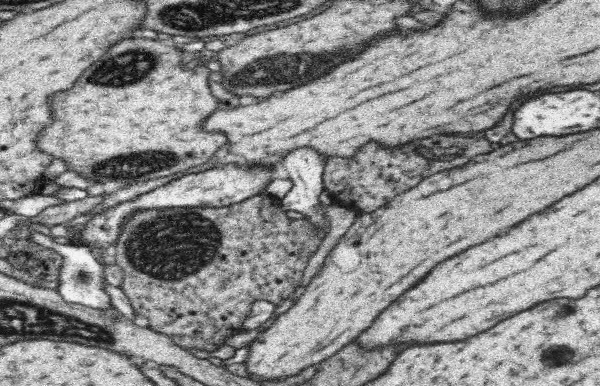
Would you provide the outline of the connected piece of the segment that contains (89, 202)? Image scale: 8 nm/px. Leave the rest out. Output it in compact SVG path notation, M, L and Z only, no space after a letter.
M105 193L94 197L87 195L81 200L59 204L58 206L50 206L38 215L30 217L29 220L35 224L44 224L49 227L53 227L55 224L64 225L68 220L73 220L76 216L86 214L93 207L103 203L105 195Z

